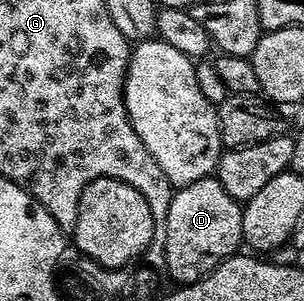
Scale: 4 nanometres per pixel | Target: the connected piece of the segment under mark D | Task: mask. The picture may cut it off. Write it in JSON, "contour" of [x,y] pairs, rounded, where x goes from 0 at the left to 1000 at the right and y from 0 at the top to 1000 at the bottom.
{"contour":[[[704,585],[589,621],[546,704],[543,900],[579,944],[628,944],[793,827],[803,774],[793,674],[773,671]]]}

